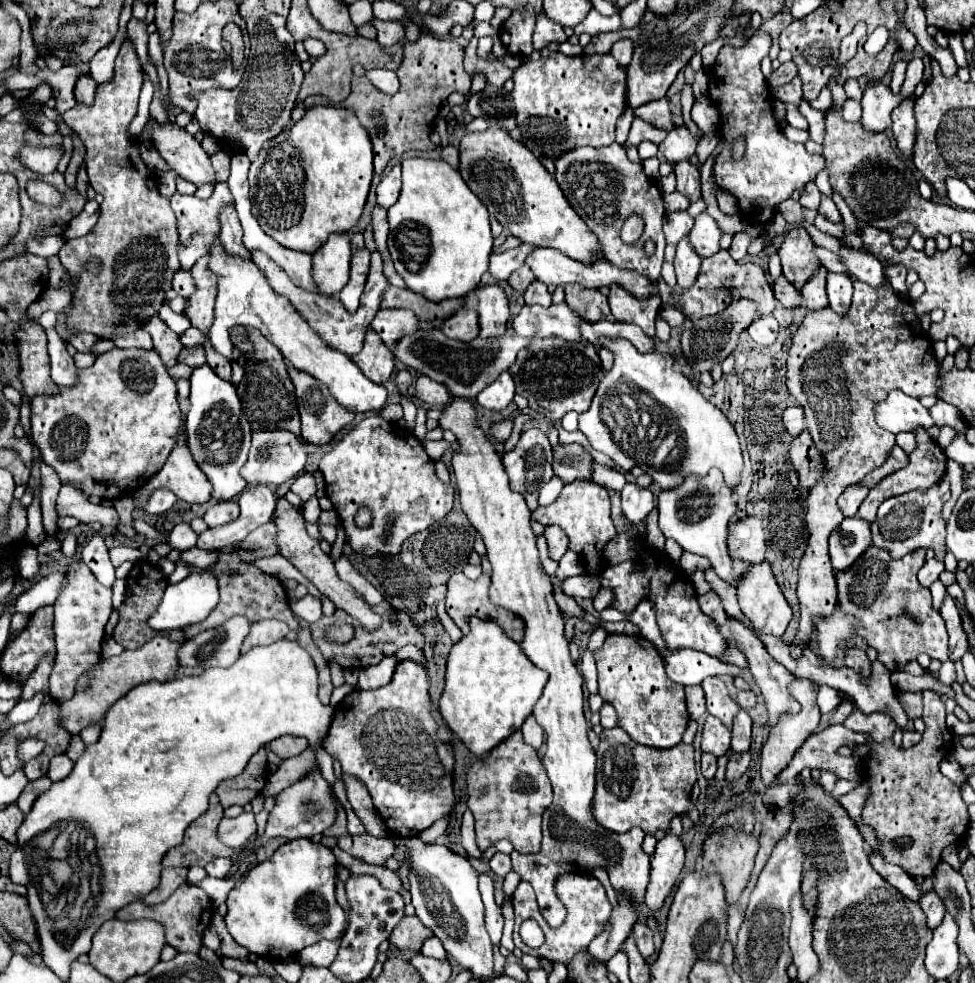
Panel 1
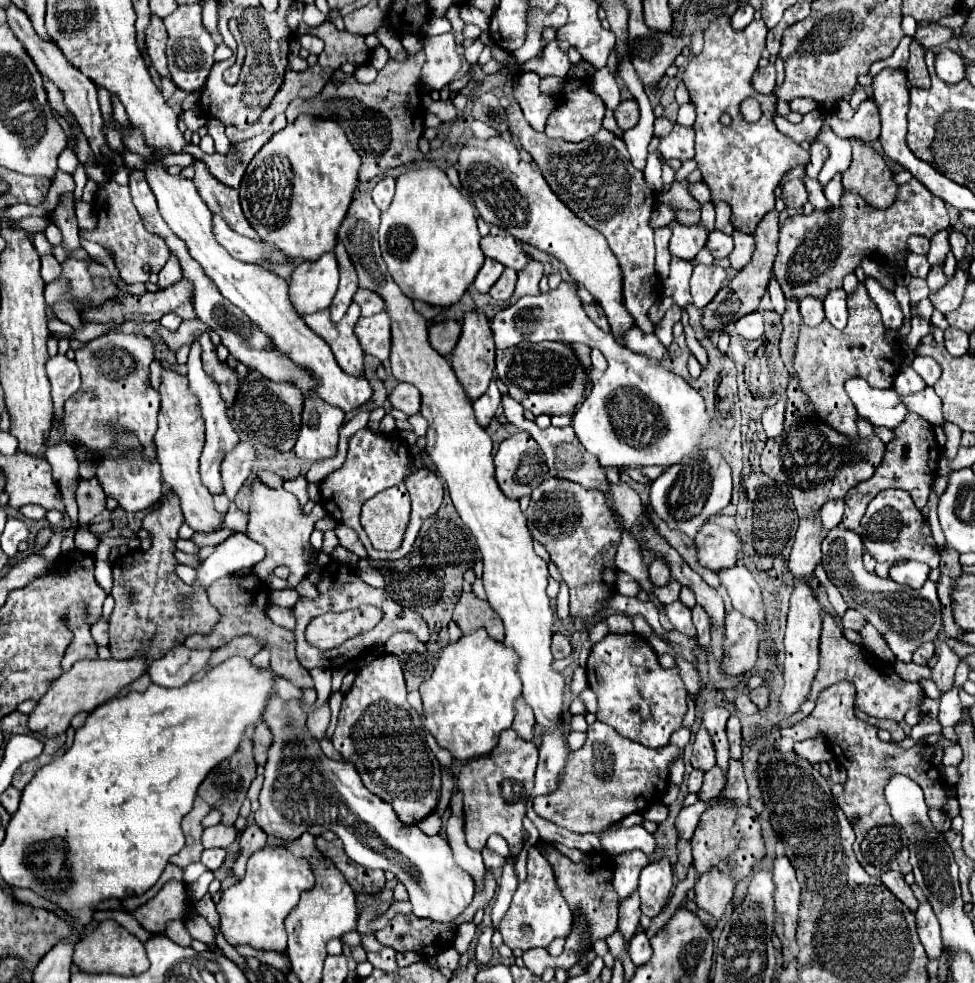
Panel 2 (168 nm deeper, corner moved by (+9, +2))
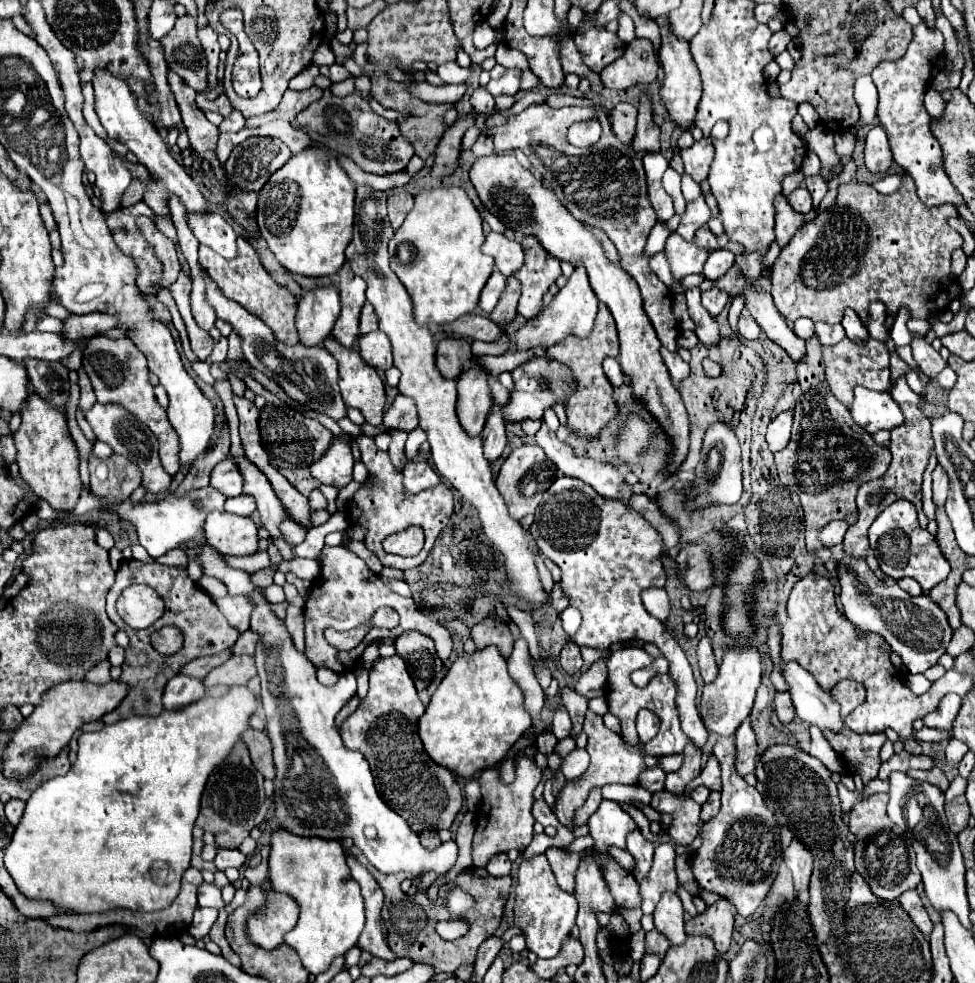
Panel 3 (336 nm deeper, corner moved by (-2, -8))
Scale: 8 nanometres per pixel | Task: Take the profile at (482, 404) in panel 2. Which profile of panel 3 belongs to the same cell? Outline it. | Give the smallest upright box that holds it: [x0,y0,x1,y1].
[481,402,507,462]

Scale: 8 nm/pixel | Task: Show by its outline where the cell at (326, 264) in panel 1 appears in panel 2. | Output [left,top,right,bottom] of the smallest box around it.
[290,254,338,316]

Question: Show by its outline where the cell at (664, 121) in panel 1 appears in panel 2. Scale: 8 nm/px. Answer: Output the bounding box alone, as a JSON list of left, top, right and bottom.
[614,100,640,132]

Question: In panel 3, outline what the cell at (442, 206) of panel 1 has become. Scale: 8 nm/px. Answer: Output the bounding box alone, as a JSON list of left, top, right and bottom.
[389,186,493,324]

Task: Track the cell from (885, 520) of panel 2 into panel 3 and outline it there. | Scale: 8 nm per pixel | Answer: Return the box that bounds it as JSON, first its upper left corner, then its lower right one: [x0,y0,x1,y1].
[869,500,951,594]

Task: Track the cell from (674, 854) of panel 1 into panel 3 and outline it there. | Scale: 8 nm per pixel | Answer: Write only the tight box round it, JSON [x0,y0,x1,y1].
[655,892,685,944]

